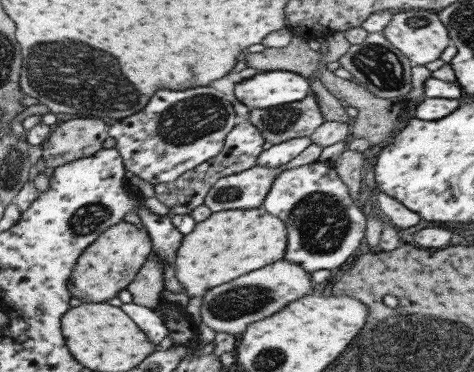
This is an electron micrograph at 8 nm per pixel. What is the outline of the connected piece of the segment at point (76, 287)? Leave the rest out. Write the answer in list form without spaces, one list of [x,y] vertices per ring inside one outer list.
[[[126,220],[117,222],[79,253],[65,281],[65,288],[71,298],[77,298],[82,303],[105,302],[115,298],[117,292],[121,292],[133,280],[150,251],[151,241],[142,223],[131,224]]]

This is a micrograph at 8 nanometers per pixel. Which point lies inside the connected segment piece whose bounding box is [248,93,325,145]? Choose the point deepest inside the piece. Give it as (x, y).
(286, 121)

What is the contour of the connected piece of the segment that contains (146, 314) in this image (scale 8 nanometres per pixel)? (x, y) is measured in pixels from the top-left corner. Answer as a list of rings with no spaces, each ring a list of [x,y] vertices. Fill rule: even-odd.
[[[133,302],[122,303],[119,308],[141,328],[141,332],[145,332],[145,337],[156,346],[156,350],[158,343],[169,335],[169,331],[164,326],[164,320],[154,310],[143,308]]]

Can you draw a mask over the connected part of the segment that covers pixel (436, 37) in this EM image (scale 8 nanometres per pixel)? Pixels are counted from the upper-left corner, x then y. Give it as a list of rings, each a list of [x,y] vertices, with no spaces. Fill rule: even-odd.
[[[409,9],[405,11],[393,11],[390,21],[381,30],[381,35],[391,43],[401,54],[408,58],[412,65],[425,65],[439,59],[439,54],[450,45],[449,35],[445,25],[437,16],[438,11]]]

